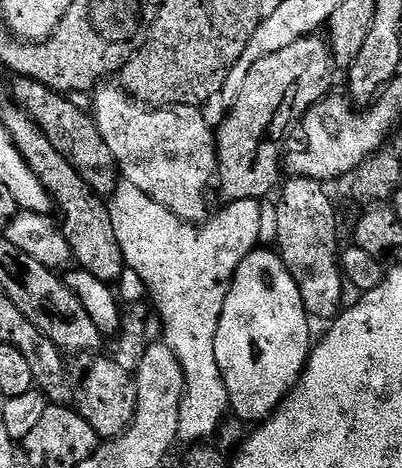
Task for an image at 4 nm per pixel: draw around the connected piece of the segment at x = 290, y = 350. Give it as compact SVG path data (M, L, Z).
M264 249L252 251L239 265L239 269L233 278L233 283L229 286L227 301L223 305L223 313L219 317L219 329L215 333L215 361L219 361L219 373L227 385L229 405L234 416L244 420L246 424L257 425L268 419L277 410L277 406L285 400L285 396L289 394L289 390L300 381L301 375L305 371L305 362L309 360L309 352L311 350L311 339L309 343L309 323L311 324L311 317L305 311L303 297L299 297L299 289L291 277L287 265L283 265L280 254L273 249L270 249L270 251L264 251Z

